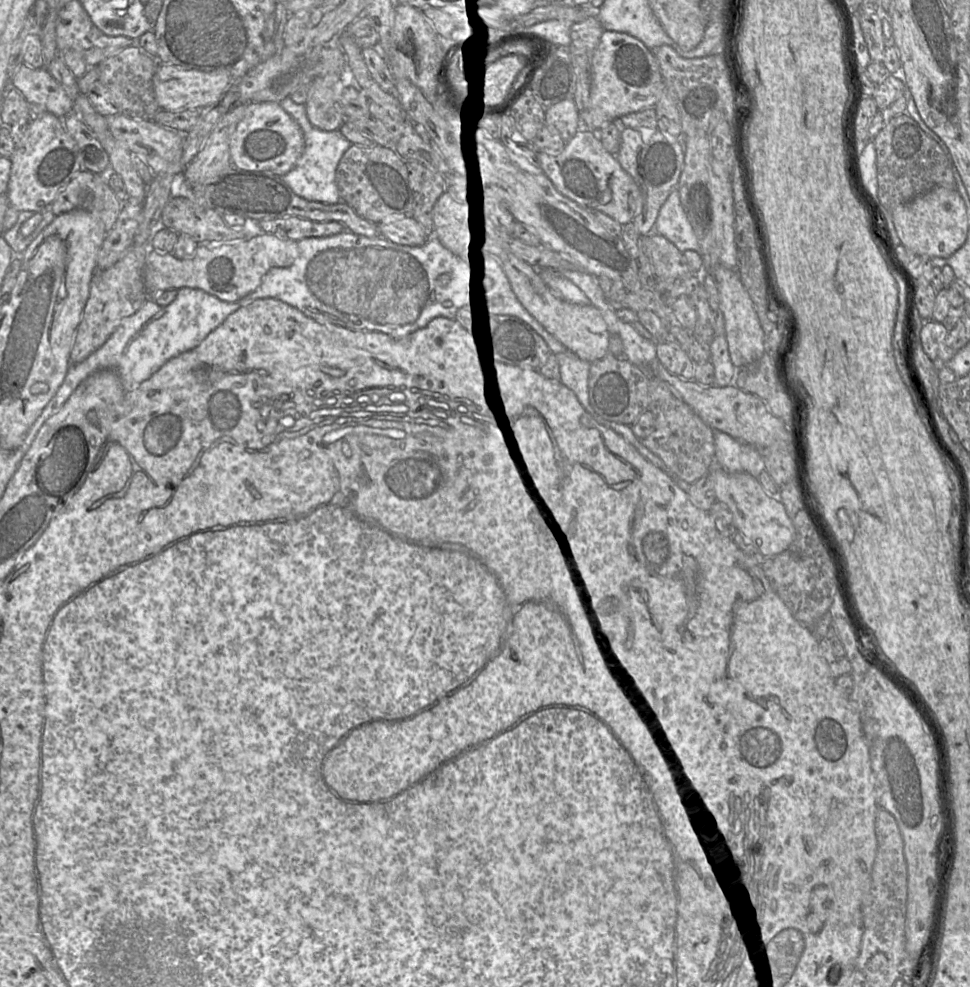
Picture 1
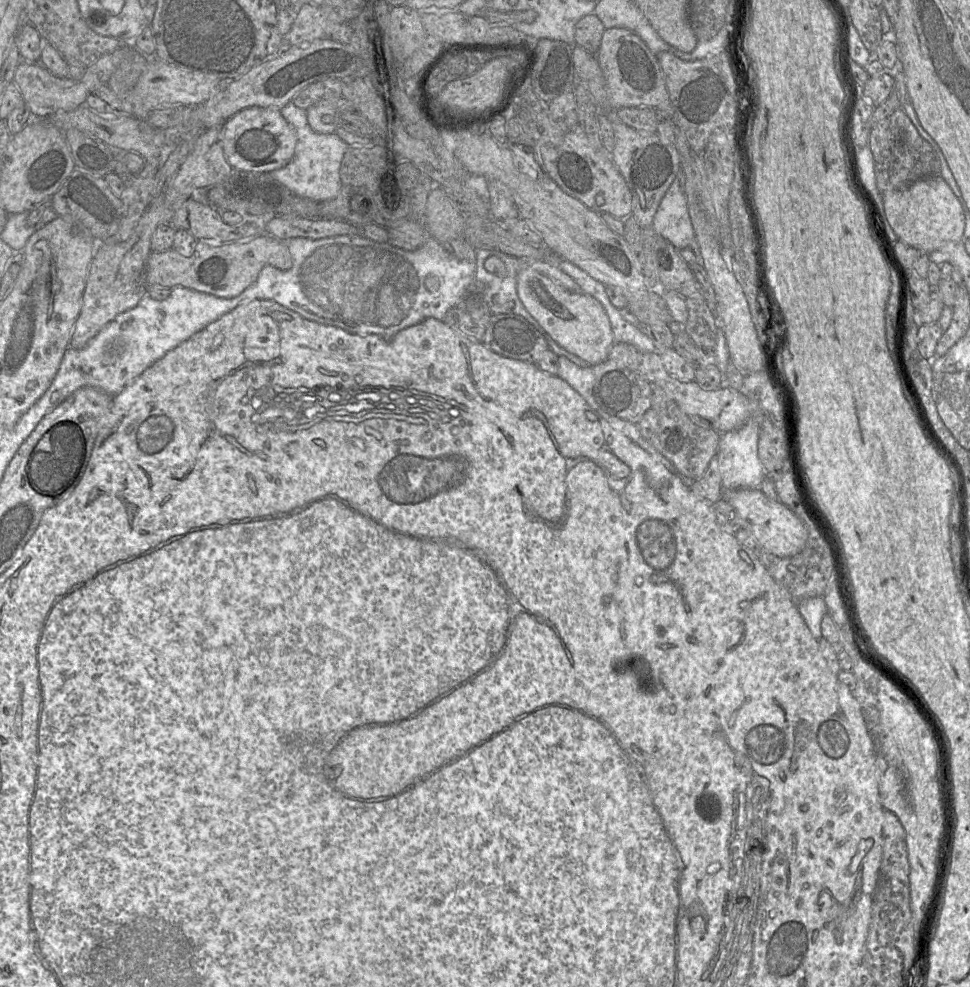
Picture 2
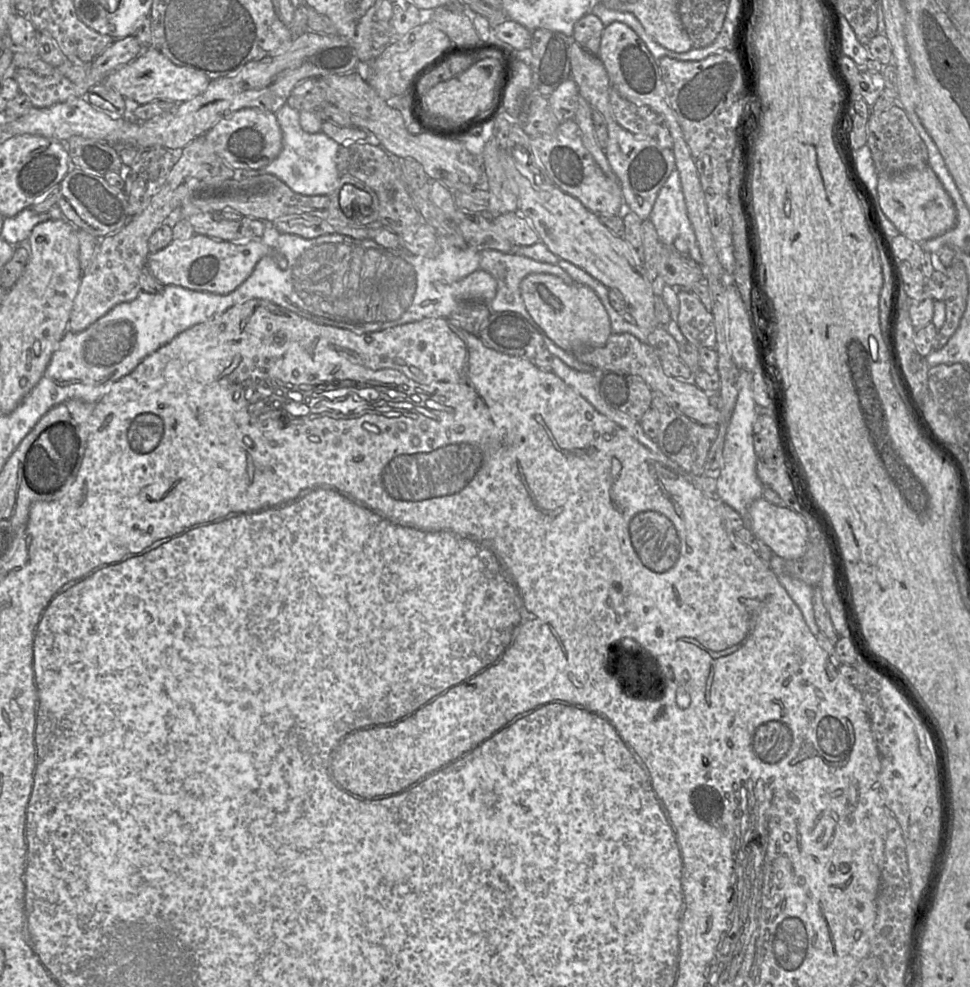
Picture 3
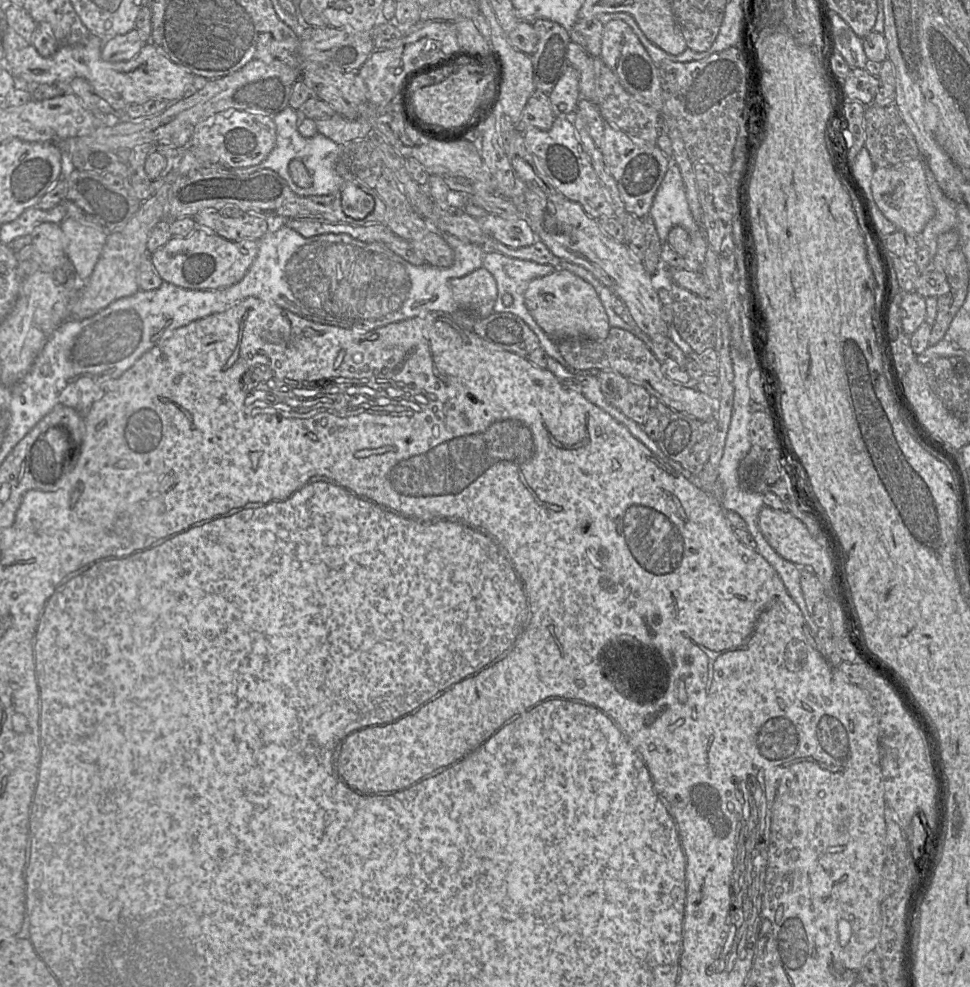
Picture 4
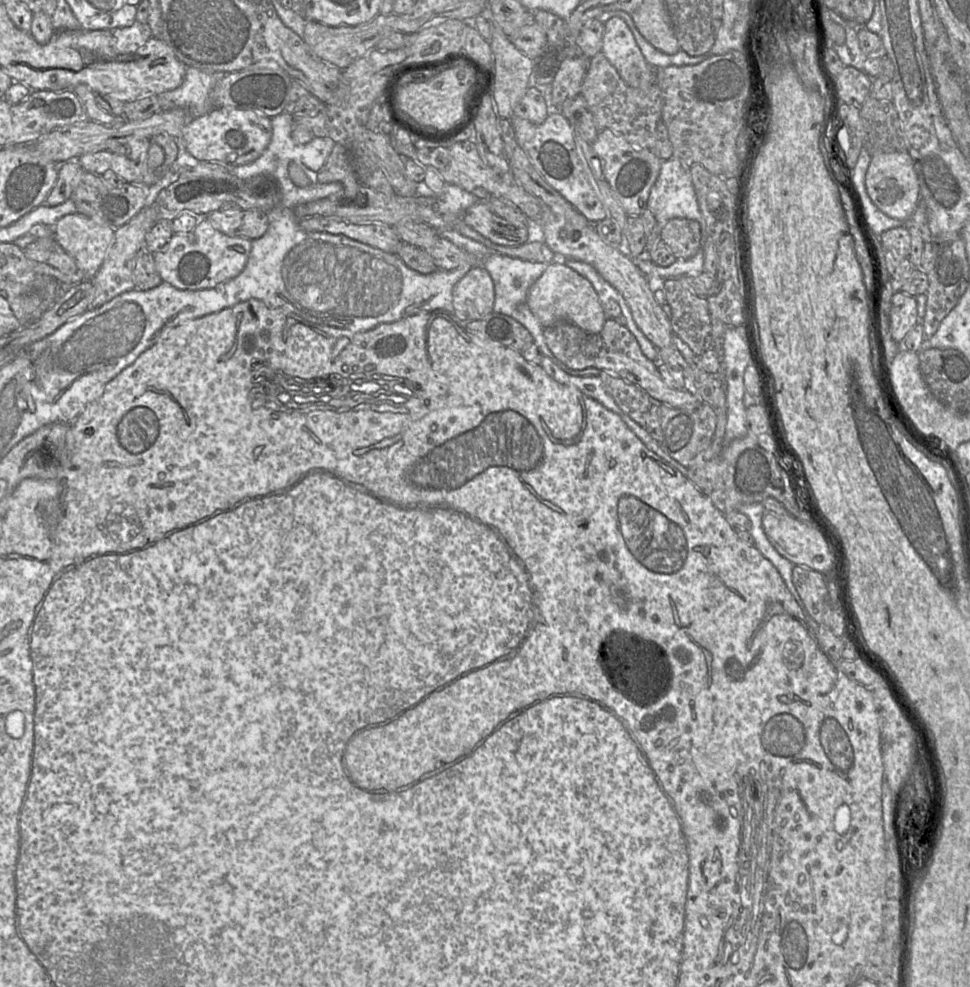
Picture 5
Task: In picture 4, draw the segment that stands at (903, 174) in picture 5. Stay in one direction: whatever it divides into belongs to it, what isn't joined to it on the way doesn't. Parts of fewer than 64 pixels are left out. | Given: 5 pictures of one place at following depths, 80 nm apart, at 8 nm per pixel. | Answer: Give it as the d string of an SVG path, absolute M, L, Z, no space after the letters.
M922 158L887 167L875 167L871 178L871 193L879 211L898 230L918 237L925 225L934 217L935 208L929 194L930 170Z

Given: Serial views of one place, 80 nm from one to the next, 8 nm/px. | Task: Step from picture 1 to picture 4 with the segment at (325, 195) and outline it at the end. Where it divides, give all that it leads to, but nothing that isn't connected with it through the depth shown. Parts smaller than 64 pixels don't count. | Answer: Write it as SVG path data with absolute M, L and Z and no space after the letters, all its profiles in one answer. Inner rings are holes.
M291 107L274 115L273 121L276 125L276 144L270 154L261 163L255 166L233 169L232 173L239 178L246 178L259 170L269 169L276 172L283 178L293 193L301 197L324 196L336 193L344 184L344 179L336 172L335 167L341 156L341 146L322 134L317 134L311 138L304 138L298 131L299 116L298 111ZM293 159L302 161L313 179L313 184L309 188L297 186L289 173L289 163Z

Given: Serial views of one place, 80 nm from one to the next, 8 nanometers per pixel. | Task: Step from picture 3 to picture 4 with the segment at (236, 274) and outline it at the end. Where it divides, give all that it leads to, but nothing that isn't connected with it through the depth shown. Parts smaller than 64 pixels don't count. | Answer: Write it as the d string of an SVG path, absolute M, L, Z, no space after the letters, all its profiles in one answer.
M196 227L187 237L172 237L151 255L152 263L164 282L191 290L216 290L239 282L258 253L259 242L230 241L211 230Z

